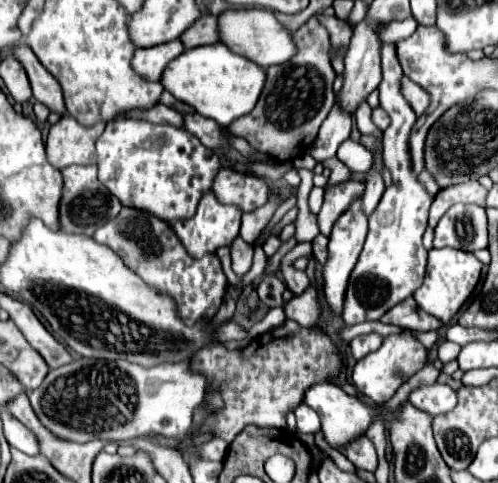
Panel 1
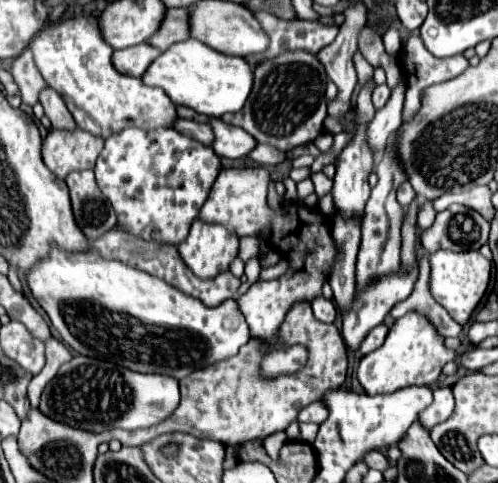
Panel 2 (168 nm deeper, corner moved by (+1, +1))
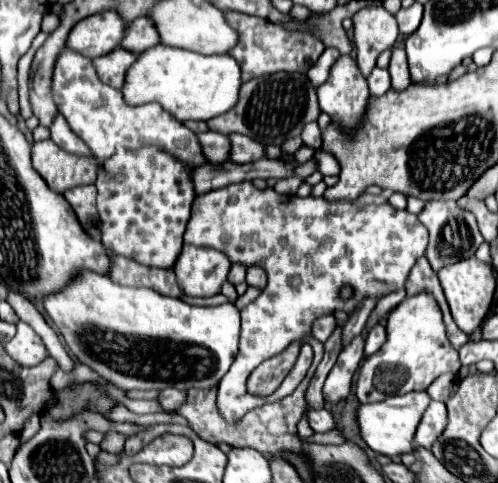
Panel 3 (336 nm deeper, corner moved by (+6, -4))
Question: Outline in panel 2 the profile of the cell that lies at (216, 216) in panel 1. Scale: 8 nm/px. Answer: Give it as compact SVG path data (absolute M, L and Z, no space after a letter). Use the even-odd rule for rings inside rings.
M199 217L183 243L177 245L185 265L203 279L227 271L239 251L239 237L221 223L205 223Z

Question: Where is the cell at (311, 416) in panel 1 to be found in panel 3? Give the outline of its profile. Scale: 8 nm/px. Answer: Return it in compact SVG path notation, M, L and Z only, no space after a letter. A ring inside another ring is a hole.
M322 408L318 412L310 412L308 414L308 422L310 422L314 432L328 432L328 430L336 428L336 422L334 422L332 414L326 408Z

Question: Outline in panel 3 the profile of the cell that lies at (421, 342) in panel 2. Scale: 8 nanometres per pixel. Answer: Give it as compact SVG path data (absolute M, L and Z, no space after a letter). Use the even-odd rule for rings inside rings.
M420 292L416 296L406 296L386 320L388 340L372 356L364 358L358 370L356 396L360 404L380 402L392 394L406 394L412 390L426 390L440 374L456 374L460 370L458 350L452 348L446 336L440 306L434 296Z

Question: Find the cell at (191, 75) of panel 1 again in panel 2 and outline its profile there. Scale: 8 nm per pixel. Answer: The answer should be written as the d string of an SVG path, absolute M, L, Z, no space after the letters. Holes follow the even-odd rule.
M189 39L173 45L157 57L149 65L149 71L145 71L143 83L161 87L175 105L191 107L209 117L221 117L225 113L241 111L245 105L245 99L253 87L253 67L243 57L223 55L197 39Z

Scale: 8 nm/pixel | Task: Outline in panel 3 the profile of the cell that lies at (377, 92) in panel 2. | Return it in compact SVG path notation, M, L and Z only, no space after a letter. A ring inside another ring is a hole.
M374 68L372 74L368 76L368 84L370 84L370 94L372 96L382 96L388 92L390 88L390 74L384 68Z

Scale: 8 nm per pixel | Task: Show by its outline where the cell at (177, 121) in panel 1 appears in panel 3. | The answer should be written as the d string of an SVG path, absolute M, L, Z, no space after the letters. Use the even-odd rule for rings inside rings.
M204 132L198 136L198 140L202 144L202 152L208 158L208 162L212 164L228 162L228 152L230 152L228 136L216 134L216 132Z

